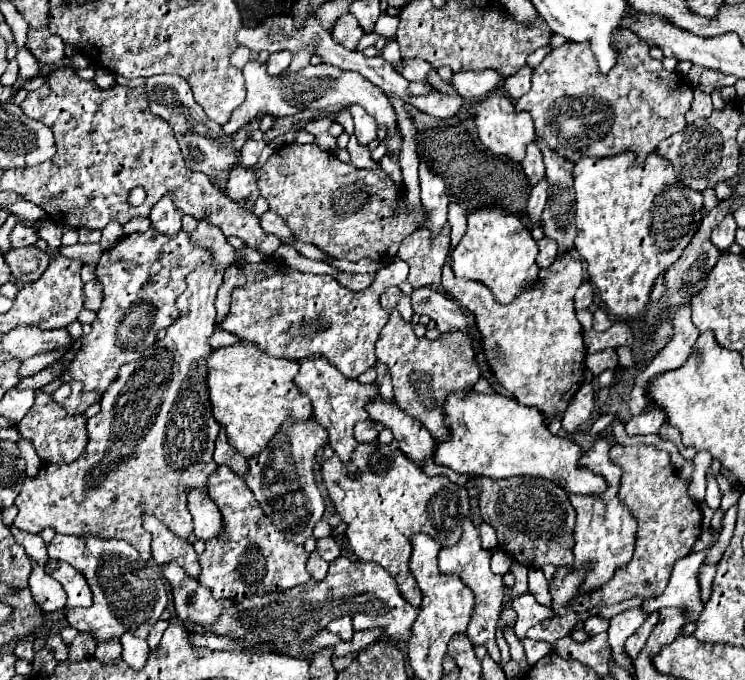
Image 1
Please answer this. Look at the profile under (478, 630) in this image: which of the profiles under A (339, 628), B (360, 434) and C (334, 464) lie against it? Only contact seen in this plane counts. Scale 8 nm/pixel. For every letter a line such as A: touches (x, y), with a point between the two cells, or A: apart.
A: apart
B: apart
C: touches (461, 533)

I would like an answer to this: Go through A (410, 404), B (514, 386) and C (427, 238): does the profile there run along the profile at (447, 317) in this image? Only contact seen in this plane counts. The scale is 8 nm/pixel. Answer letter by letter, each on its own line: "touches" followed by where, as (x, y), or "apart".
A: touches (457, 329)
B: touches (451, 298)
C: touches (427, 286)

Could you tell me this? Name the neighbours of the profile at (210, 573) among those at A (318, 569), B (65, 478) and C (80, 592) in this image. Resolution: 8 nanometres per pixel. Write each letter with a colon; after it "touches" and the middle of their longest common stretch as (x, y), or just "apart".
A: touches (307, 568)
B: touches (208, 475)
C: apart

